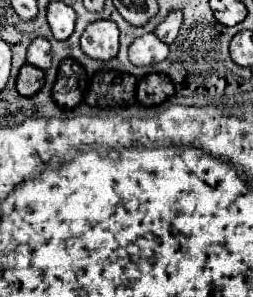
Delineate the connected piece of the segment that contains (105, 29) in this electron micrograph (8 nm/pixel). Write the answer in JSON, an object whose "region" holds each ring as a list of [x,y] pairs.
{"region":[[[106,19],[94,21],[82,33],[80,45],[92,59],[112,59],[118,53],[118,27]]]}

